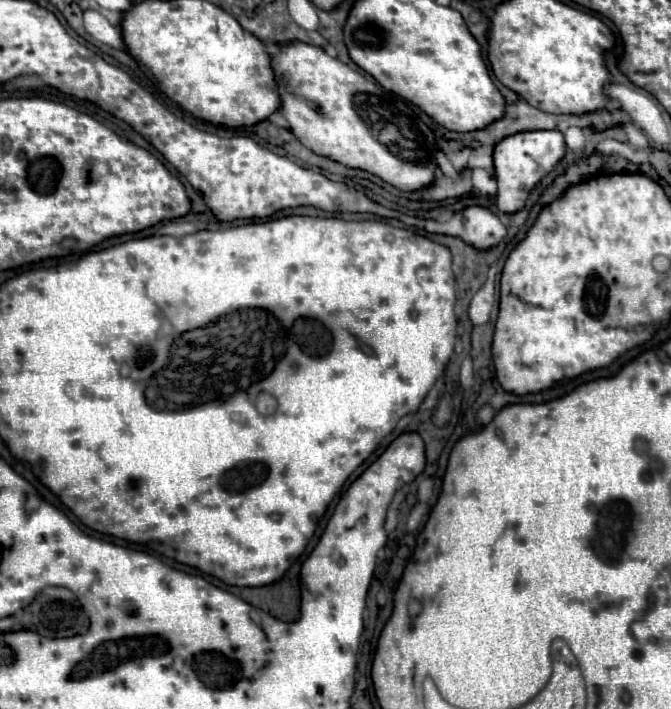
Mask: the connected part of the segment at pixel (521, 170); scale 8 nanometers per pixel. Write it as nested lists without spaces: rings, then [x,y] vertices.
[[[532,131],[532,133],[516,133],[506,137],[494,149],[494,167],[496,167],[496,183],[498,195],[496,205],[502,213],[522,211],[530,191],[554,169],[554,165],[566,155],[566,141],[562,133],[556,131]]]

